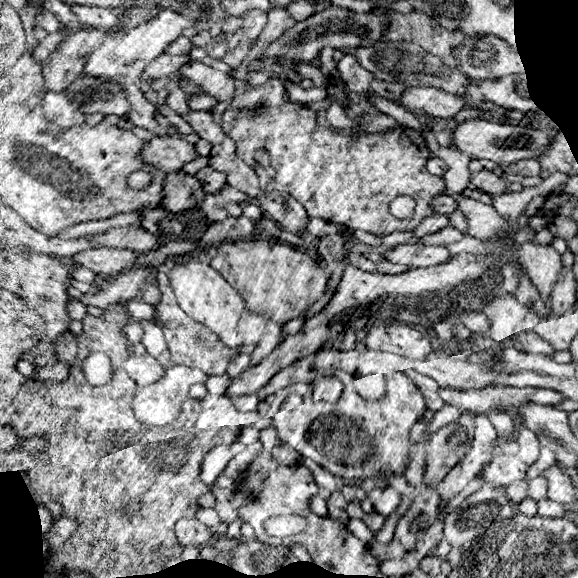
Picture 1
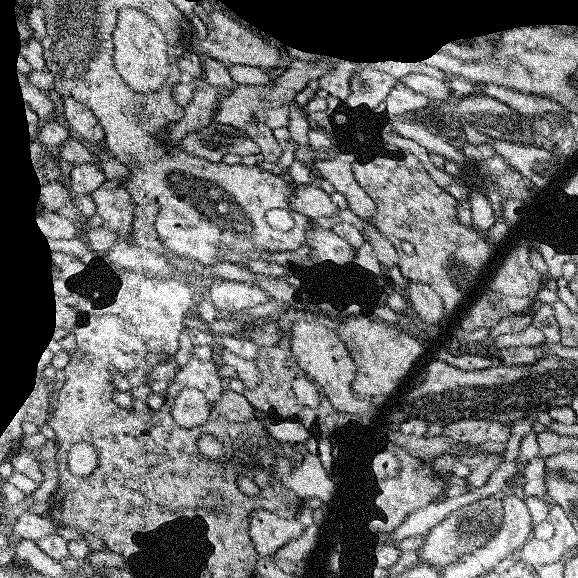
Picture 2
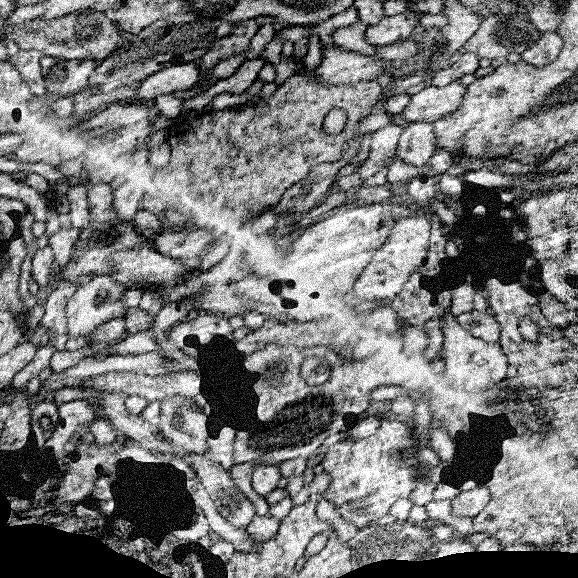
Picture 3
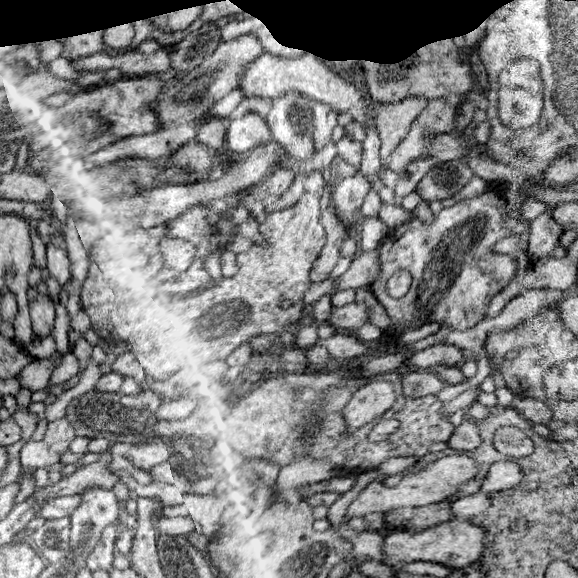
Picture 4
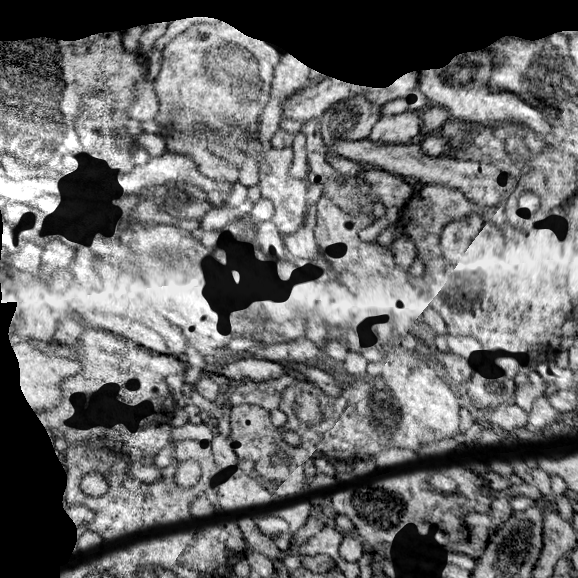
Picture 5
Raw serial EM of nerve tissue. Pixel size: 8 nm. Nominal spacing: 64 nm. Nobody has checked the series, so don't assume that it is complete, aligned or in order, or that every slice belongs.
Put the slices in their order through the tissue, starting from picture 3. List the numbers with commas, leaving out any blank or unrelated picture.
3, 1, 2, 4, 5

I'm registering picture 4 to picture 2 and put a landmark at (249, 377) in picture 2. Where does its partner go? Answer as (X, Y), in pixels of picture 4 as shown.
(443, 418)

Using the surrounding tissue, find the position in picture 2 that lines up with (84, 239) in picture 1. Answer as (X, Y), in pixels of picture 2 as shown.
(217, 265)

